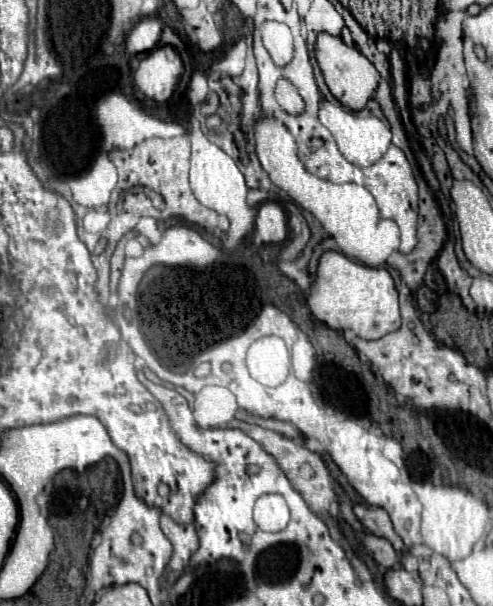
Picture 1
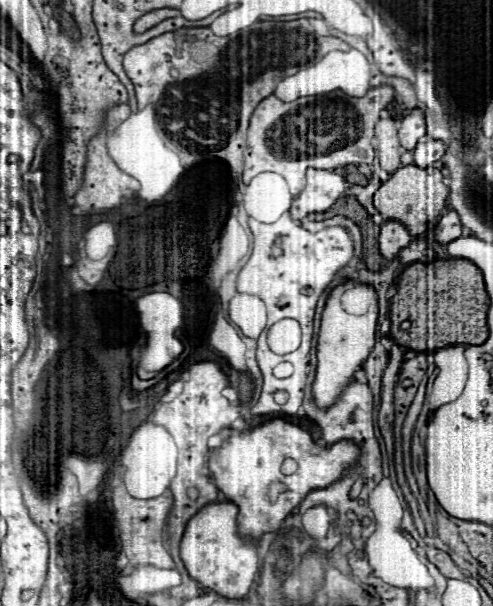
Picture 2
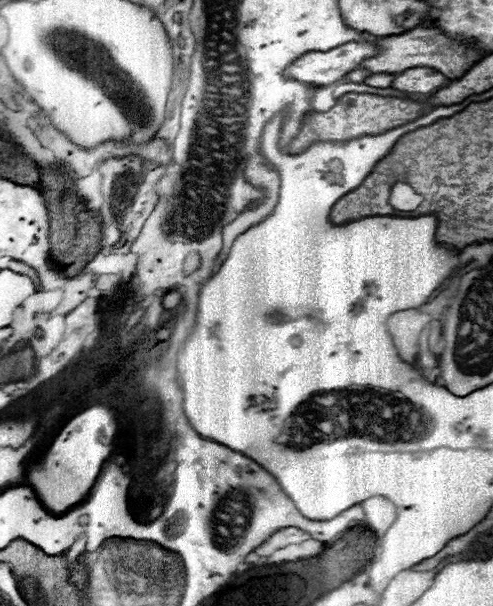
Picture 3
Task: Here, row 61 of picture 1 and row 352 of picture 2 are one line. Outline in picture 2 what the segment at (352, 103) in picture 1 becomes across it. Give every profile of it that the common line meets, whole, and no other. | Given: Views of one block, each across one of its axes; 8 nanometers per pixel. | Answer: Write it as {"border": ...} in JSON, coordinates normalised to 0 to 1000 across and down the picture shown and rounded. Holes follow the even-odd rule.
{"border":[[[702,465],[682,472],[665,495],[661,495],[661,508],[653,515],[653,538],[649,538],[649,551],[645,551],[645,571],[641,571],[641,587],[645,587],[645,611],[641,611],[641,627],[633,637],[637,647],[637,660],[645,670],[665,673],[669,667],[682,663],[686,650],[698,644],[698,637],[706,630],[718,627],[718,614],[722,607],[730,607],[742,594],[742,587],[751,584],[755,571],[759,571],[759,545],[763,545],[763,528],[767,528],[767,512],[751,508],[746,518],[738,521],[710,521],[706,515],[694,512],[690,502],[690,488],[714,475],[722,465]]]}

